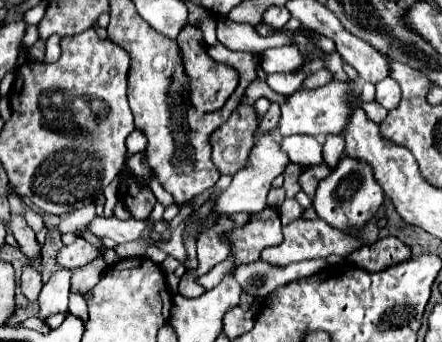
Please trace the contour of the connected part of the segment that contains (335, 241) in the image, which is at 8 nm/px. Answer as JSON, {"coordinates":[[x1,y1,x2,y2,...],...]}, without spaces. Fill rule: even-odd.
{"coordinates":[[296,219,288,225,284,225,284,241,280,245,266,247,266,251,262,251,262,255,260,255,260,259,274,267,286,267,290,263,316,259,316,257,330,257,330,255,346,257,360,247,362,247,362,241,356,235,330,227,328,223,324,223,324,219]]}

